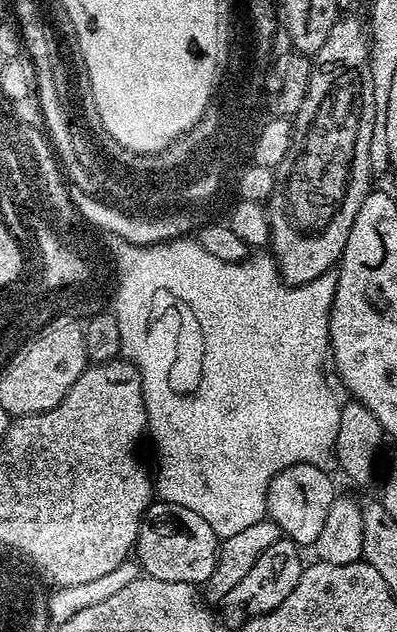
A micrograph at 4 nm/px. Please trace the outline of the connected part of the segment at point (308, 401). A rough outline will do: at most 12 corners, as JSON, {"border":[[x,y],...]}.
{"border":[[123,242],[158,499],[220,538],[330,469],[337,275]]}

